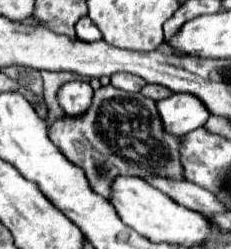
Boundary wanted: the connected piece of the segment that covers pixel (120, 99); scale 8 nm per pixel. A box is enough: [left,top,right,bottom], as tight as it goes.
[49,86,183,198]

